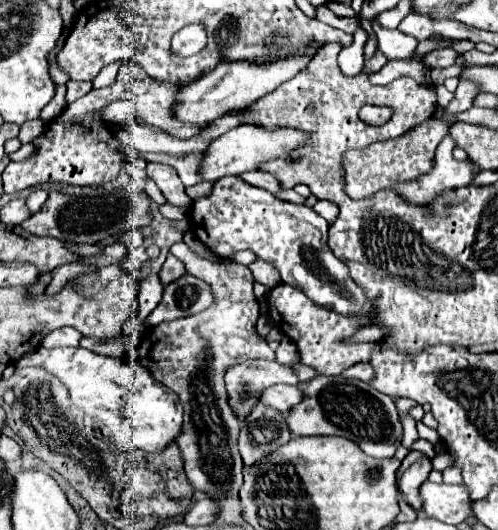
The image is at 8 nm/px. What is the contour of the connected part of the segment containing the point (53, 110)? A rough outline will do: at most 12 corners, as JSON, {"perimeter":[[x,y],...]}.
{"perimeter":[[56,86],[55,96],[41,110],[45,122],[67,108],[65,86]]}

